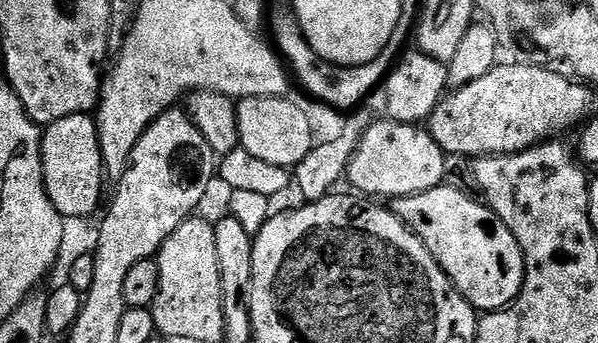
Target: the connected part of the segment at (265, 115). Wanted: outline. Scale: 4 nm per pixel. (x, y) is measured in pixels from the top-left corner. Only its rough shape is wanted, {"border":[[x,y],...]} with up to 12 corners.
{"border":[[243,98],[238,140],[296,168],[316,143],[297,101]]}

